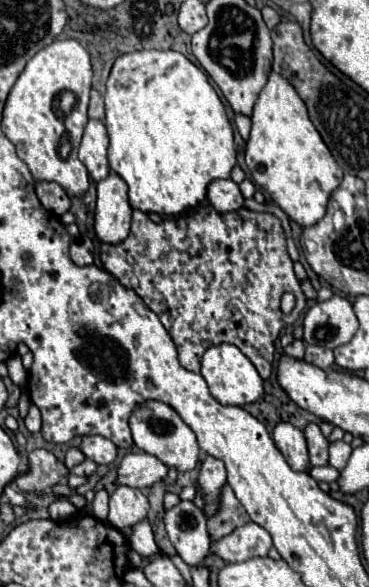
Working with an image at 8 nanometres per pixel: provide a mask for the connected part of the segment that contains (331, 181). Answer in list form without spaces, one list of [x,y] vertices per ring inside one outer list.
[[[270,72],[254,104],[252,130],[246,142],[246,166],[272,200],[302,226],[312,226],[326,214],[328,198],[342,182],[342,168],[334,162],[328,146],[314,128],[304,100],[276,72]]]

